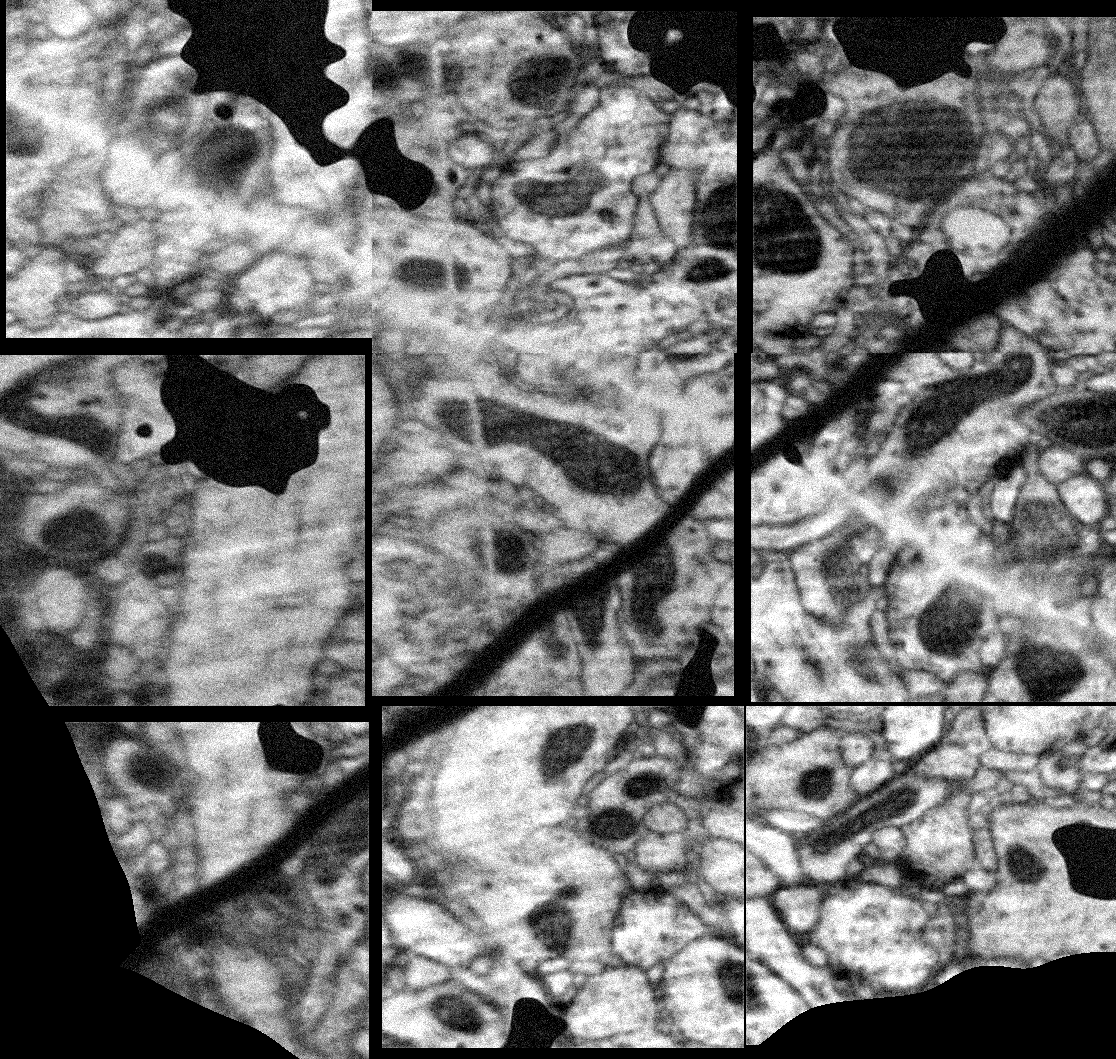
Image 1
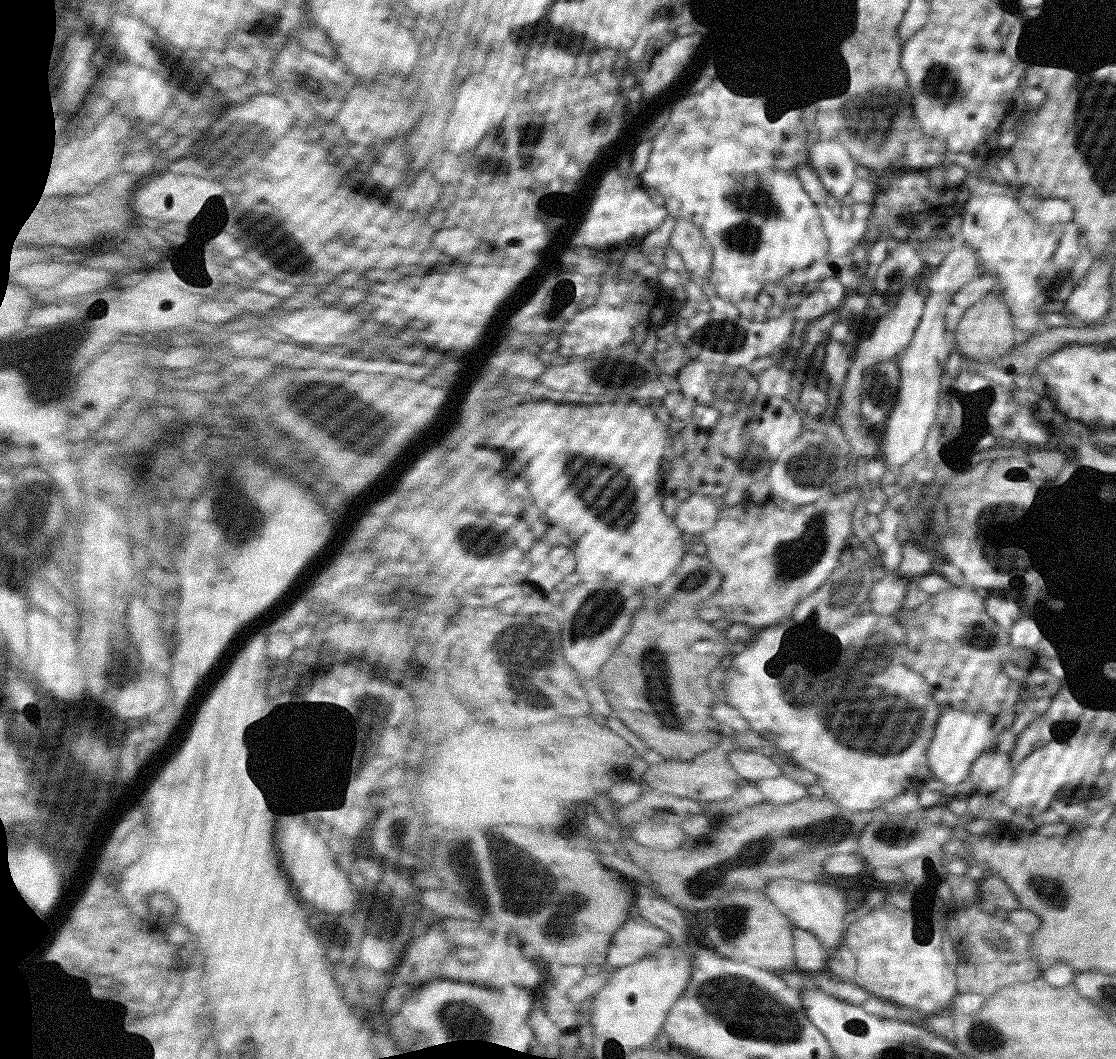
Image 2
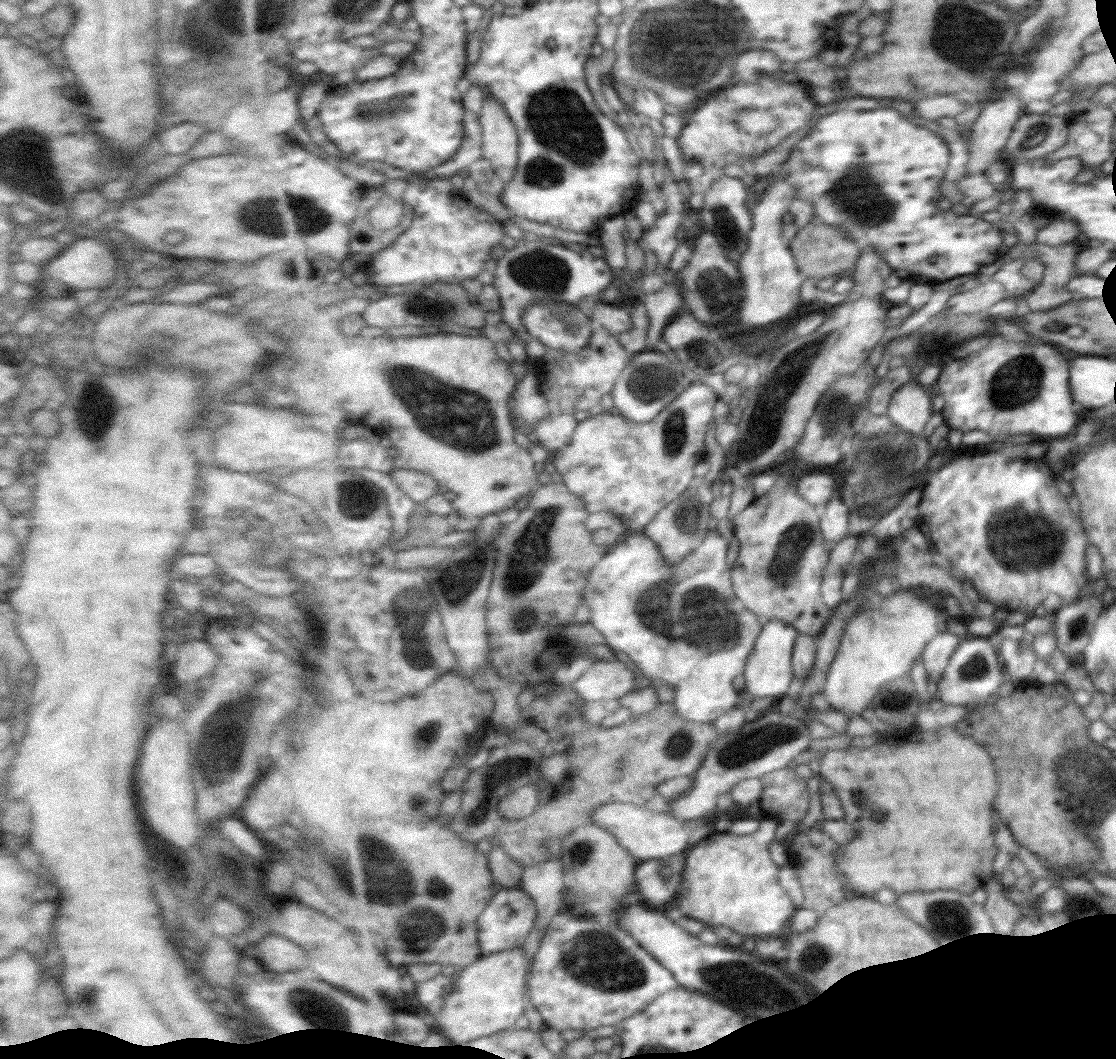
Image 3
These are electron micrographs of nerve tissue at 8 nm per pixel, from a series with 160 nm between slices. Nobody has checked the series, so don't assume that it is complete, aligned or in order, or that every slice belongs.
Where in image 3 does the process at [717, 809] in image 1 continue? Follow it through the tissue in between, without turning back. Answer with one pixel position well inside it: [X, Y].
[649, 836]

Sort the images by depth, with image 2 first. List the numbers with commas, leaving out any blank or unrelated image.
2, 3, 1

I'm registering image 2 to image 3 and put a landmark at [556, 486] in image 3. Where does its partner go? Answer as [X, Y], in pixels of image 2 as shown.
[688, 565]

